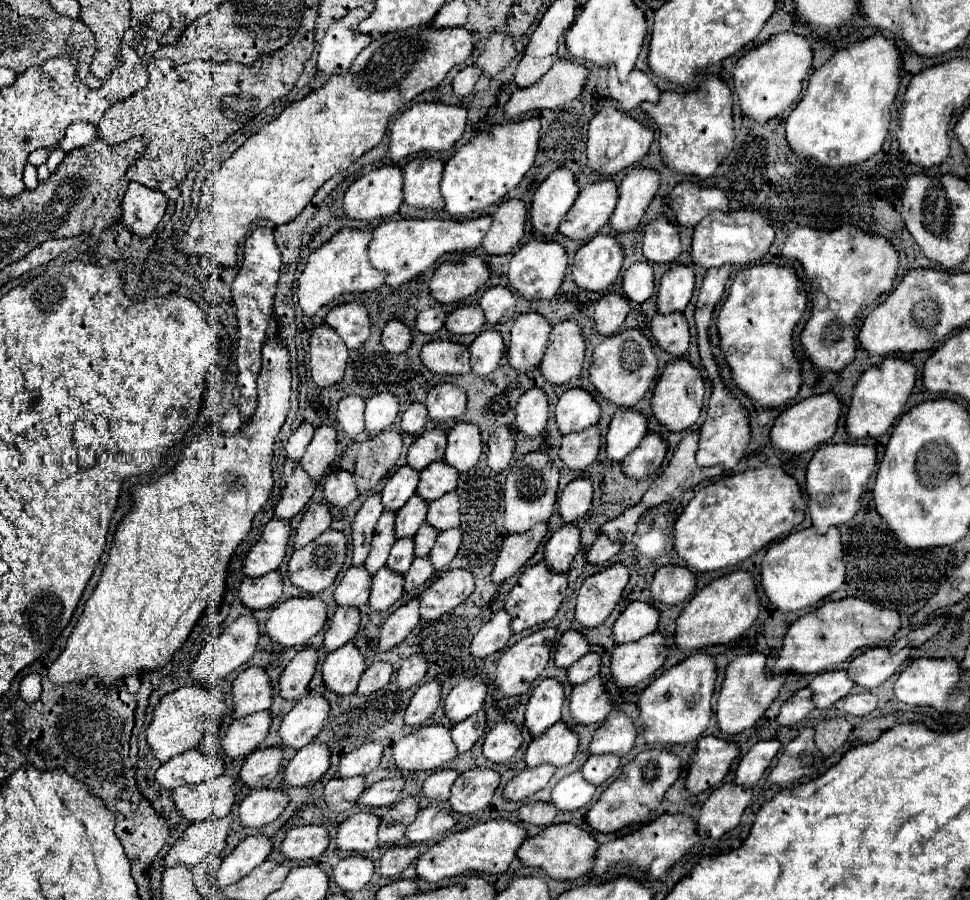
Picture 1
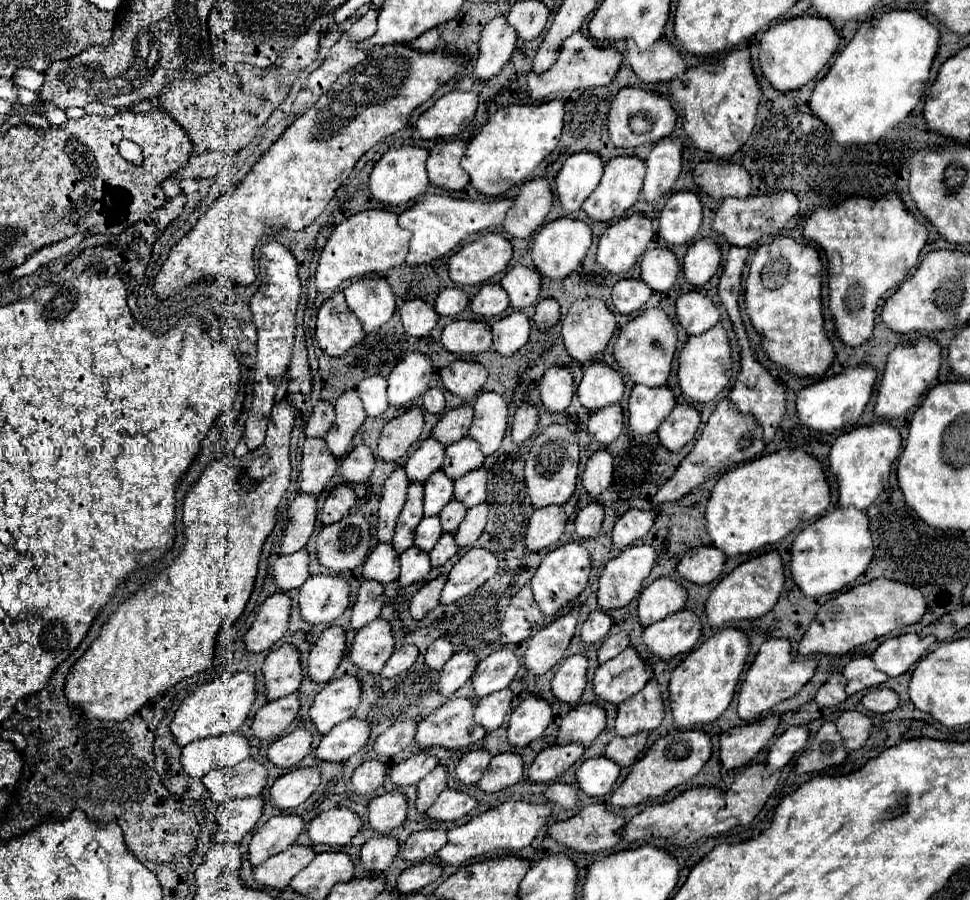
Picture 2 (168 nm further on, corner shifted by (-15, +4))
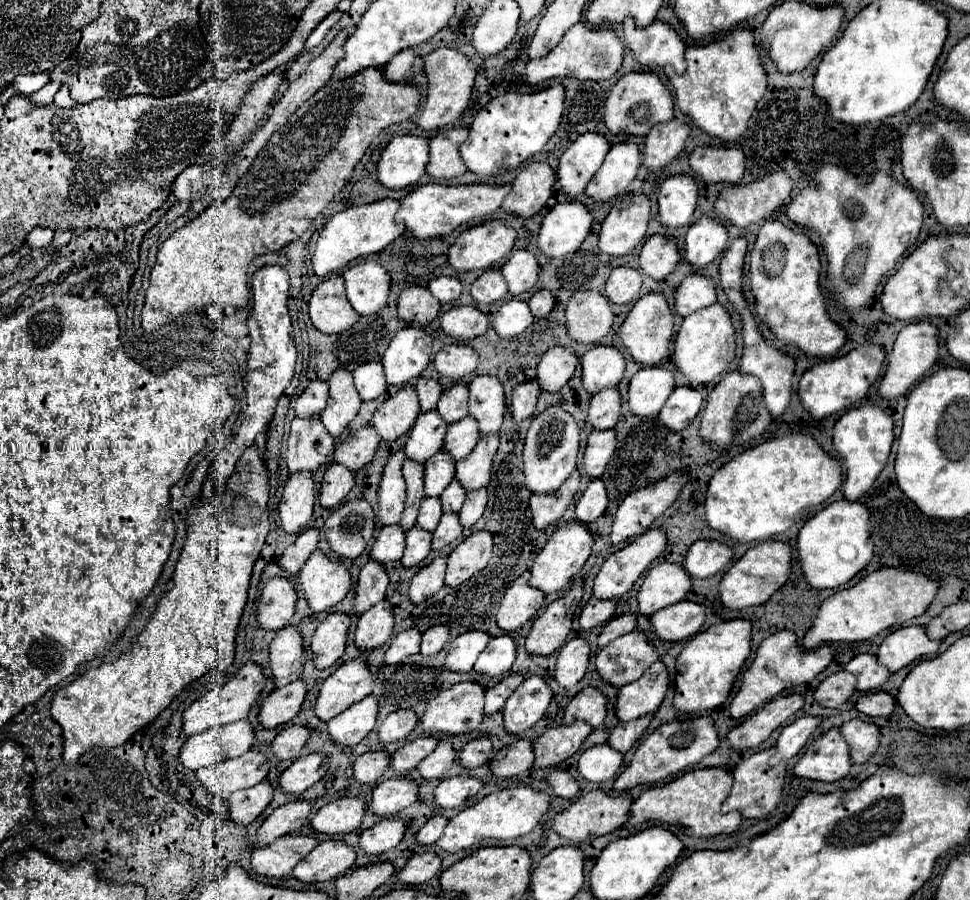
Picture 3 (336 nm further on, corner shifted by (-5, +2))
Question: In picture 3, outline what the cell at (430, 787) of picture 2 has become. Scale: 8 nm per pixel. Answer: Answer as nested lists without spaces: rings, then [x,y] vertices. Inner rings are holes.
[[[442,740],[436,750],[424,758],[422,764],[418,764],[418,772],[422,776],[422,780],[426,782],[434,782],[446,776],[446,772],[450,770],[450,766],[456,760],[456,752],[452,750],[448,740]]]

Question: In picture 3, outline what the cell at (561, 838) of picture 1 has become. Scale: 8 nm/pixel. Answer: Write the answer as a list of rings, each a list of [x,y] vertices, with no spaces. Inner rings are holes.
[[[594,790],[594,792],[588,792],[584,796],[580,796],[576,802],[572,802],[562,814],[558,814],[554,820],[552,820],[552,830],[566,838],[568,842],[572,844],[584,844],[584,842],[590,842],[592,838],[598,838],[598,836],[604,836],[604,834],[610,834],[618,828],[622,828],[626,822],[628,822],[628,810],[630,810],[630,796],[624,792],[624,794],[616,794],[616,796],[610,796],[606,792],[600,792],[600,790]]]

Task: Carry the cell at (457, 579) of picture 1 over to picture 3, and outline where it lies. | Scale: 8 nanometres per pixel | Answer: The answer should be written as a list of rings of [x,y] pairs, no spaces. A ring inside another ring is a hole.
[[[488,530],[468,536],[450,552],[444,584],[450,588],[460,586],[476,572],[484,570],[490,562],[490,556],[492,556],[492,534]]]

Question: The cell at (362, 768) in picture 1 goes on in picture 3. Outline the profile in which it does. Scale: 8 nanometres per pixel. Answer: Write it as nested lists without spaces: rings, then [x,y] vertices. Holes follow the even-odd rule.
[[[412,710],[392,712],[380,726],[378,738],[382,744],[392,744],[404,740],[418,724],[418,716]]]

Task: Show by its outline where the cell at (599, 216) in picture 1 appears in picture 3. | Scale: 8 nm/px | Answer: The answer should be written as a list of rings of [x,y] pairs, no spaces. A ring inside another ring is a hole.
[[[634,142],[614,144],[606,154],[600,170],[586,186],[586,196],[594,202],[610,202],[628,194],[640,168],[640,148]]]

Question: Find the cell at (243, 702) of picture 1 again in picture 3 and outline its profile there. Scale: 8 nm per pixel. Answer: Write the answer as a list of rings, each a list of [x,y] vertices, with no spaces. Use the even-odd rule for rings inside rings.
[[[284,626],[270,642],[270,670],[274,688],[282,688],[300,678],[304,666],[302,636],[296,628]]]

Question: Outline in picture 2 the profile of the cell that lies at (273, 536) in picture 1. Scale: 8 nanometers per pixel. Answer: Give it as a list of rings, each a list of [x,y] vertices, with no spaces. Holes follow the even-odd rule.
[[[300,494],[288,510],[288,528],[280,544],[280,554],[292,554],[306,546],[314,532],[318,504],[312,494]]]

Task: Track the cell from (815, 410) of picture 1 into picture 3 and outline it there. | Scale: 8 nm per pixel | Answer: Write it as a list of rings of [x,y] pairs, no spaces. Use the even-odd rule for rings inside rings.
[[[858,346],[846,356],[814,364],[798,382],[798,398],[802,408],[816,420],[828,418],[840,410],[850,410],[862,402],[868,388],[880,376],[886,352],[880,346]]]

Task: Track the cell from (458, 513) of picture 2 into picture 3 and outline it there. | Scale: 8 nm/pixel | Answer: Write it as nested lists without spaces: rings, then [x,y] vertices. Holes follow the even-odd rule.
[[[452,480],[452,482],[448,484],[448,488],[446,488],[446,490],[442,492],[442,496],[440,496],[442,512],[444,512],[444,514],[456,514],[456,512],[462,508],[464,498],[466,498],[466,492],[462,490],[462,486],[460,486],[456,480]]]

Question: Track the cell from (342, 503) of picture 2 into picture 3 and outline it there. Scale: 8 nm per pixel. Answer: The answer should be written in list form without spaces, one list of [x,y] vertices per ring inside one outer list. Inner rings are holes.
[[[332,462],[330,468],[324,472],[322,488],[320,488],[320,506],[322,508],[338,508],[348,492],[354,486],[354,472],[348,468]]]

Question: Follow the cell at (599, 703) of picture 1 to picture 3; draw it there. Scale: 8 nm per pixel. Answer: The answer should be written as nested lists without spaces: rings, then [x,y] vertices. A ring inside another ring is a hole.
[[[638,630],[616,638],[596,654],[596,672],[604,684],[620,690],[638,680],[658,660],[656,650]]]

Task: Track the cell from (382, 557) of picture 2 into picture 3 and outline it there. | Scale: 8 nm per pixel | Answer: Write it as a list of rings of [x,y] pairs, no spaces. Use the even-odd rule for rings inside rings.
[[[398,524],[384,526],[374,540],[374,546],[370,550],[370,560],[386,566],[390,562],[398,562],[404,552],[404,532]]]

